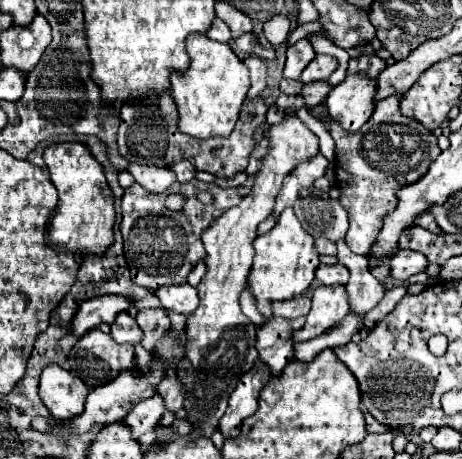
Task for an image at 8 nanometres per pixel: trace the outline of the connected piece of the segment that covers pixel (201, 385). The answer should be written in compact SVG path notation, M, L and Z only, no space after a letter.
M297 116L285 118L279 126L271 126L269 140L271 150L257 172L257 182L253 184L253 190L239 206L233 206L229 208L229 212L221 214L209 226L209 230L205 230L203 236L203 244L207 250L207 274L197 286L201 296L199 308L197 312L187 316L185 334L189 336L189 352L185 356L181 372L177 372L177 376L185 380L189 392L189 396L185 396L185 408L189 412L187 420L191 420L195 426L191 438L211 436L221 416L225 414L227 400L237 386L237 380L249 368L253 368L257 360L257 326L251 324L251 320L241 312L237 302L253 264L255 230L273 212L283 178L291 174L293 168L297 168L301 162L311 160L319 152L319 138Z

